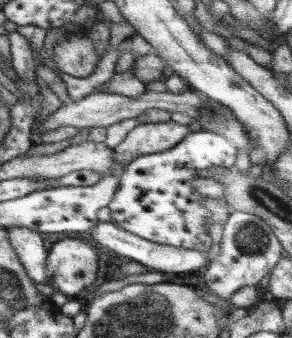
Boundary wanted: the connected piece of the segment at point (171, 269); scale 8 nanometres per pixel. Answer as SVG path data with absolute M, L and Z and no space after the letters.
M95 222L95 227L89 231L89 234L91 239L93 239L93 243L99 243L103 247L117 253L120 260L137 261L137 263L141 263L150 271L161 273L196 273L196 270L205 267L209 263L205 252L153 243L152 241L141 239L141 237L137 237L137 235L133 235L128 231L123 231L109 222Z

